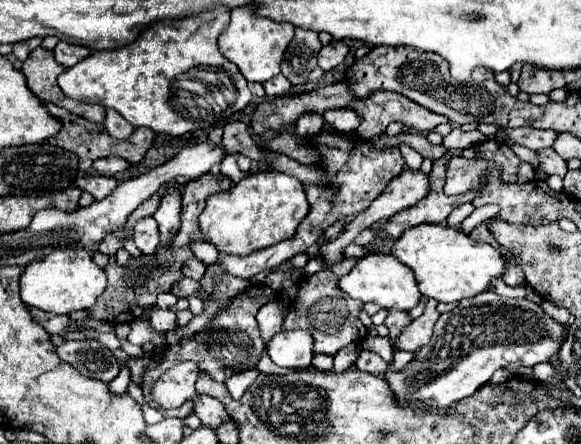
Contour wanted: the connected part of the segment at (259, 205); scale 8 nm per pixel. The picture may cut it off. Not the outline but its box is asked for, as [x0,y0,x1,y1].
[199,170,309,256]

